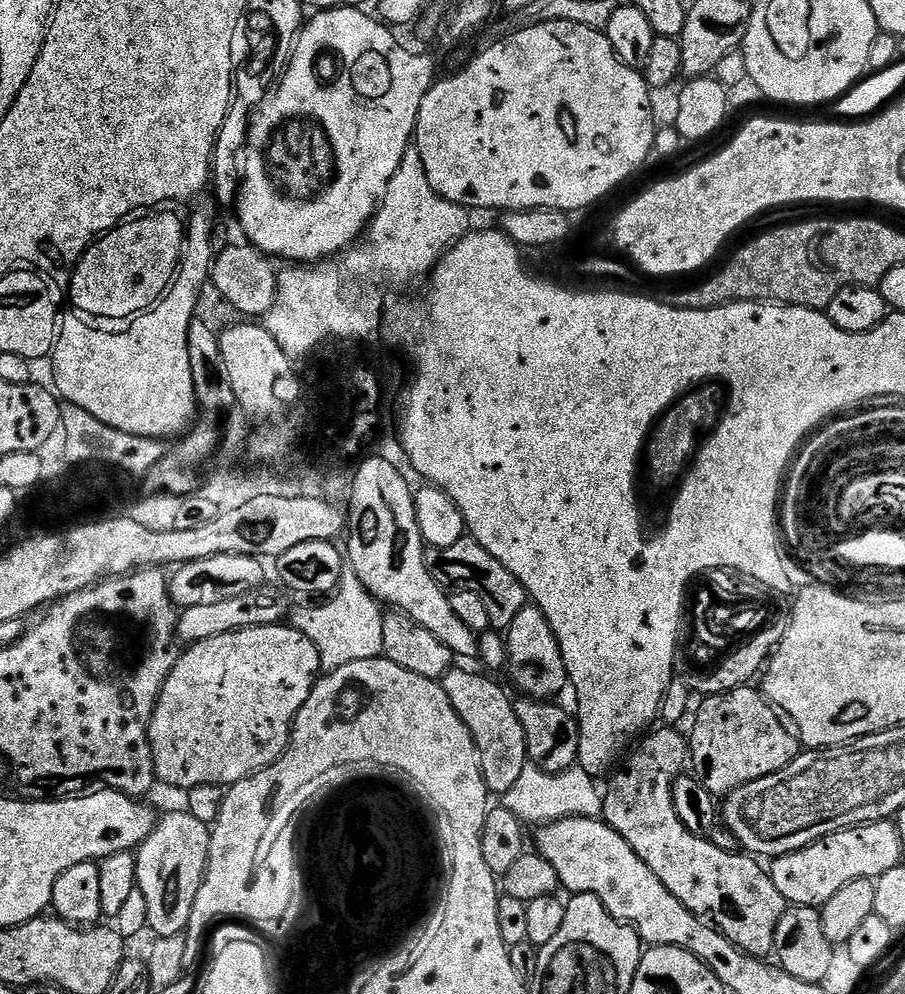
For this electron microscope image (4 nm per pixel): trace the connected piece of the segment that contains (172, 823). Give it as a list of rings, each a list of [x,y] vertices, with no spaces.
[[[180,810],[169,816],[161,815],[156,821],[155,830],[135,849],[136,887],[142,890],[142,898],[146,898],[146,918],[153,937],[187,933],[190,914],[194,910],[194,898],[198,898],[198,890],[208,869],[211,837],[209,825],[198,822],[198,818],[191,816],[188,811]]]

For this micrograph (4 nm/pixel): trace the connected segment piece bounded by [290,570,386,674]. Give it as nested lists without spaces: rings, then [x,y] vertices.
[[[351,570],[345,571],[340,586],[323,602],[316,602],[313,608],[293,607],[290,612],[291,627],[297,628],[314,646],[318,646],[321,673],[342,670],[350,662],[378,660],[384,655],[382,626],[386,615],[380,601],[374,599],[362,586],[362,582]]]

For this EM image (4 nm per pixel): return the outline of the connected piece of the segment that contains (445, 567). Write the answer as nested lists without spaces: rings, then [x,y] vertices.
[[[465,538],[454,542],[454,546],[428,548],[424,557],[430,574],[441,588],[452,592],[474,590],[474,594],[482,594],[486,610],[490,610],[493,629],[511,628],[514,618],[518,618],[520,611],[529,603],[528,592],[522,582],[518,582],[518,578],[514,578],[514,574],[510,574],[510,570],[506,570],[506,566],[502,566],[502,562],[498,562],[498,558],[494,558],[494,554],[490,554],[490,550],[476,540]]]

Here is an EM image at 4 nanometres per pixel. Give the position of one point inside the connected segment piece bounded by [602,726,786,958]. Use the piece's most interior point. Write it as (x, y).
(731, 890)

